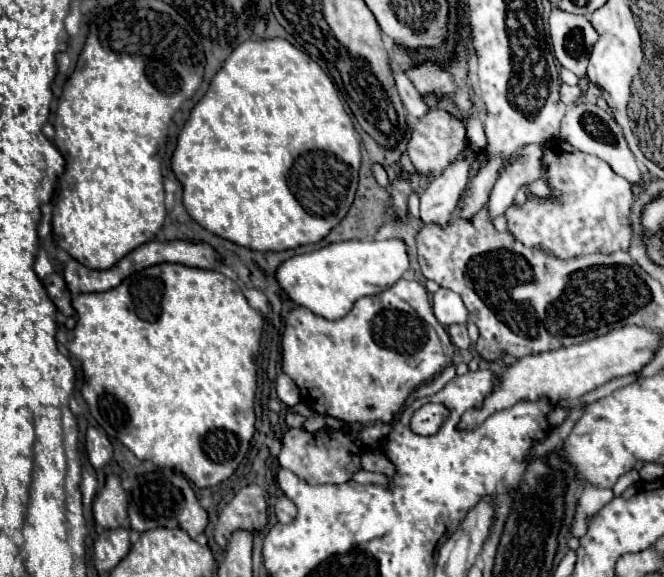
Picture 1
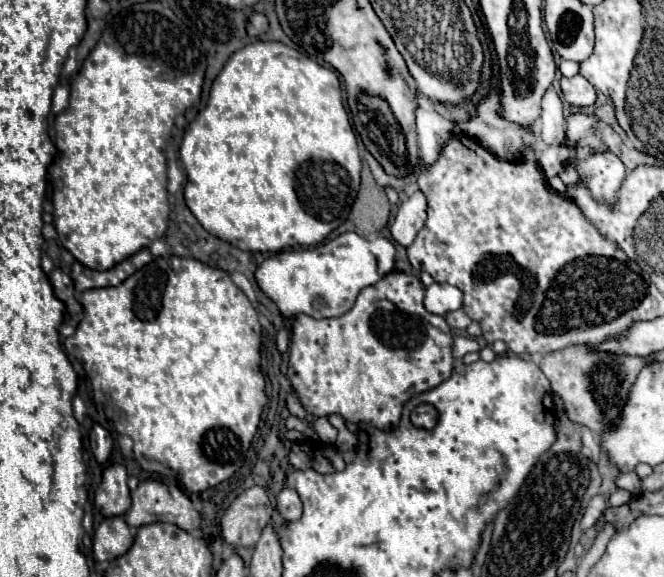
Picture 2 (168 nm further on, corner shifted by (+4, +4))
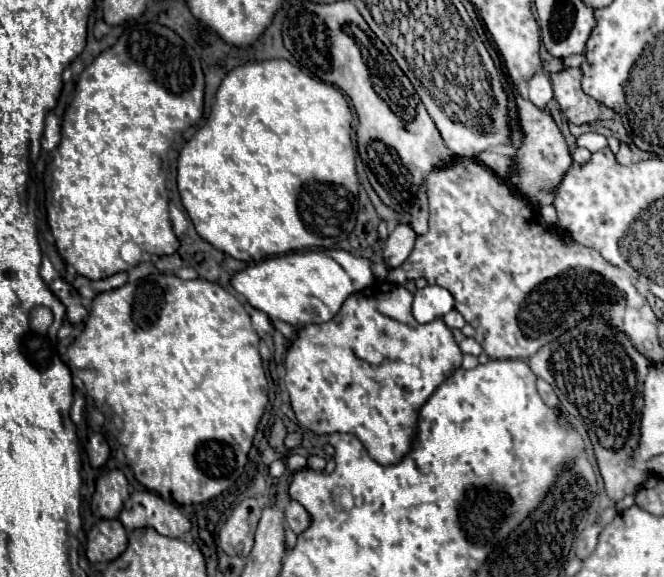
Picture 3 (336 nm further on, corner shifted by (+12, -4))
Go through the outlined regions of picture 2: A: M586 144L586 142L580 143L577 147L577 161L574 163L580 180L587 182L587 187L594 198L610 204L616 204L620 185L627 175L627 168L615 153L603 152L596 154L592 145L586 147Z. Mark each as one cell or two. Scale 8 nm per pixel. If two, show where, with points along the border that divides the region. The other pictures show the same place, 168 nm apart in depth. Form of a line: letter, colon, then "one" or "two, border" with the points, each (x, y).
A: one

